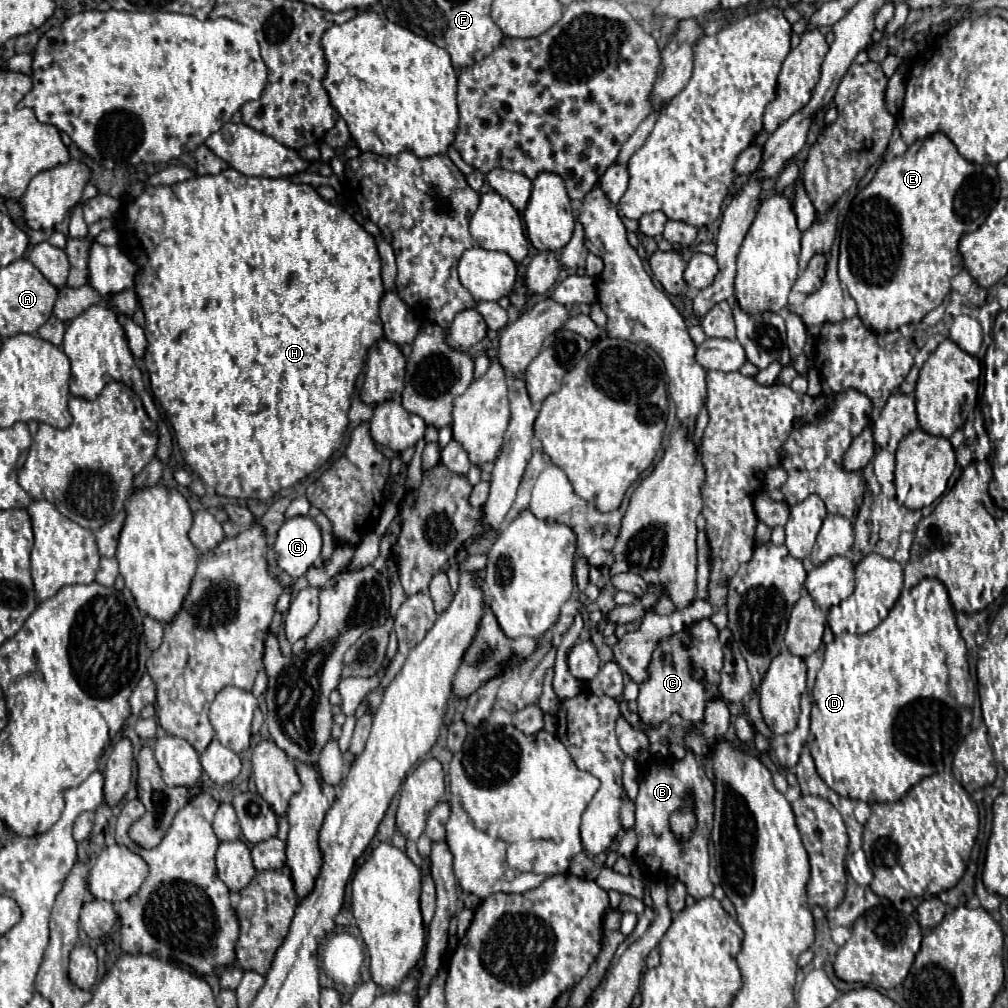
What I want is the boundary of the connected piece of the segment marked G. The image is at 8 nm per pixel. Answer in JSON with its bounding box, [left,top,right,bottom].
[273,516,321,578]

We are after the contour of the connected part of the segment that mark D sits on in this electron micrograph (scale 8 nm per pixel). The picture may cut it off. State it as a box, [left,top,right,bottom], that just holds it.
[809,578,975,804]

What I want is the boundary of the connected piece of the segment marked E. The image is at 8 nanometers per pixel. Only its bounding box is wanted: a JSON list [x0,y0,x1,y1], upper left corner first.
[839,134,999,332]

